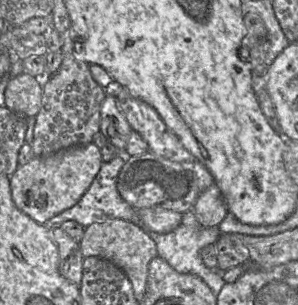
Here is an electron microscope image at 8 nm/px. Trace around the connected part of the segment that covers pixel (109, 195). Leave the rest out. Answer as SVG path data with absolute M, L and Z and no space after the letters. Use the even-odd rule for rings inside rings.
M118 154L111 161L102 162L98 174L78 203L49 219L45 225L54 228L60 226L65 221L73 220L86 228L92 223L105 221L107 219L117 218L129 222L132 222L134 219L139 219L136 210L122 199L117 190L118 175L125 160L126 156Z

